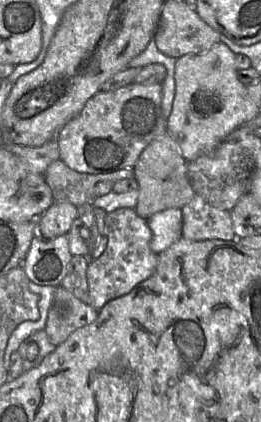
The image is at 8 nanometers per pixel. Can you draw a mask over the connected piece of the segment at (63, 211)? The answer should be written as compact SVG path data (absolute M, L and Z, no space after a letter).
M54 202L38 219L38 235L46 239L66 235L77 216L72 203Z

